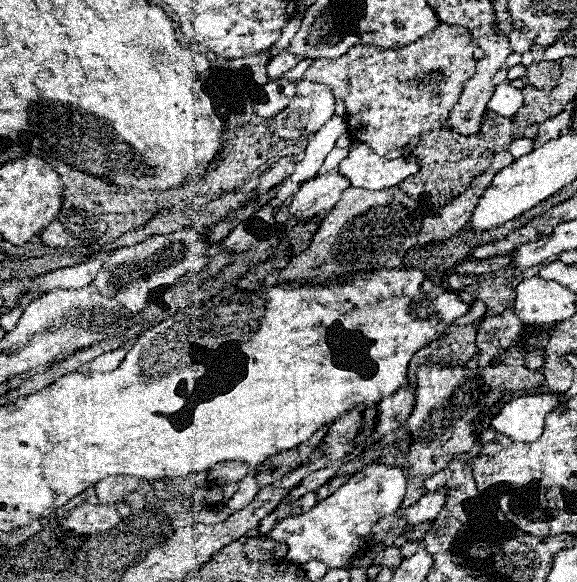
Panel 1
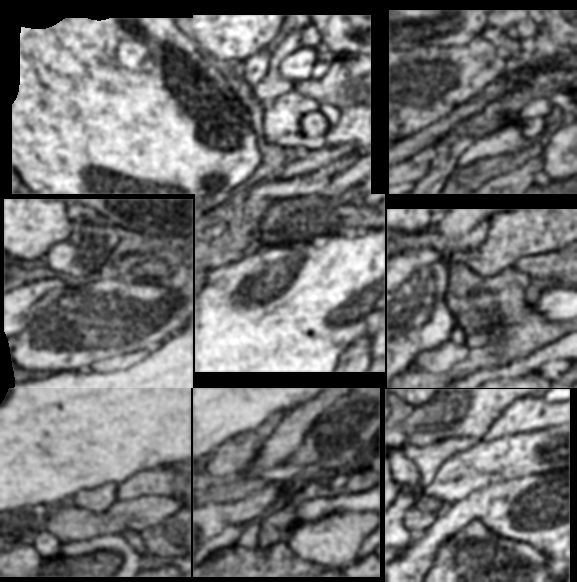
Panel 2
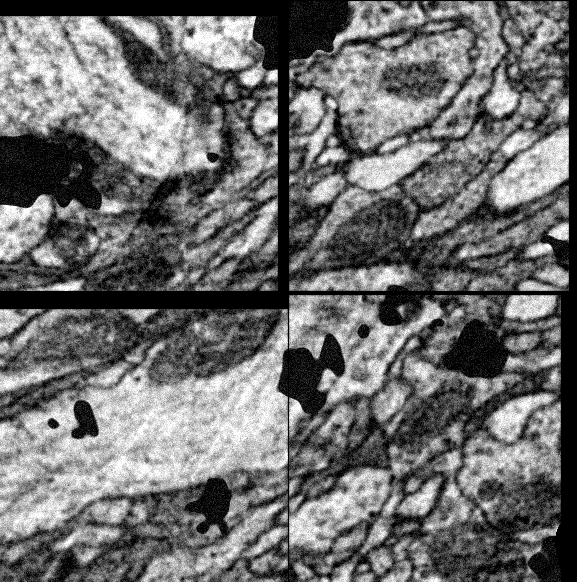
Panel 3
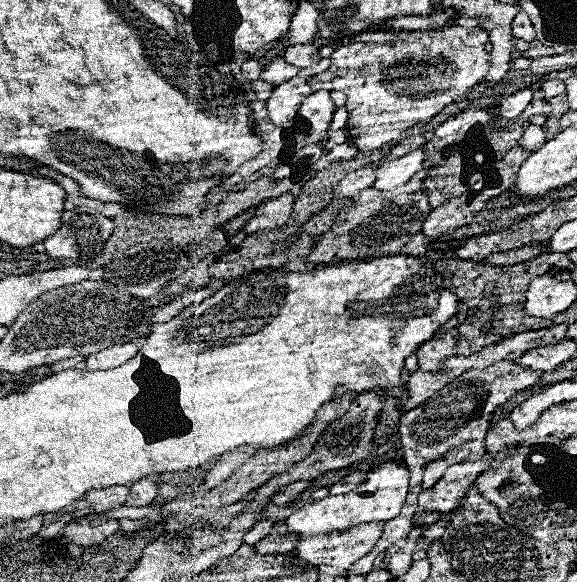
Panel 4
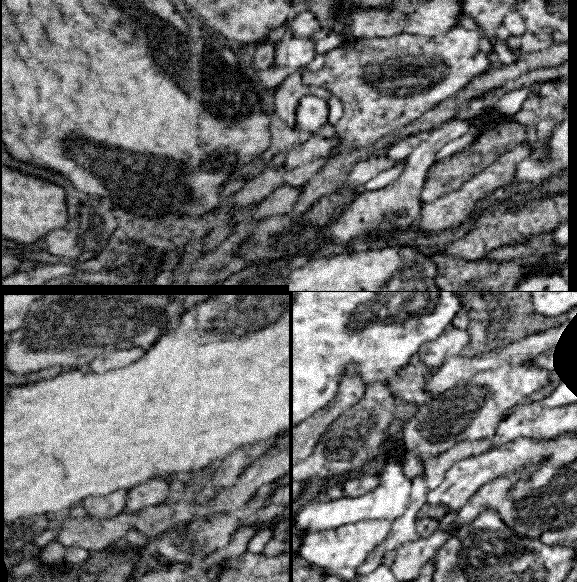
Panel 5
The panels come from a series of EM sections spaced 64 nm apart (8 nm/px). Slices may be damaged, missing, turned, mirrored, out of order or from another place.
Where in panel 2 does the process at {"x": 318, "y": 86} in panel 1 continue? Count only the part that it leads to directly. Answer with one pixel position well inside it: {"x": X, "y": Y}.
{"x": 314, "y": 125}

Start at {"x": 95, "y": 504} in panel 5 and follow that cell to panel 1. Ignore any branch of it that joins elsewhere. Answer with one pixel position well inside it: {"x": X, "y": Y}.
{"x": 110, "y": 490}

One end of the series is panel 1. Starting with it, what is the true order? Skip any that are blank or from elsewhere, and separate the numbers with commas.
1, 3, 4, 5, 2

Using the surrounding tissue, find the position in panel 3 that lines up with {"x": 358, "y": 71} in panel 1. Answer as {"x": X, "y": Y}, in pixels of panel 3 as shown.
{"x": 349, "y": 72}

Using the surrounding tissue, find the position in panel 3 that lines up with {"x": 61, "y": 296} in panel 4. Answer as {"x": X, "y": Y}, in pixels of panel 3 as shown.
{"x": 60, "y": 313}

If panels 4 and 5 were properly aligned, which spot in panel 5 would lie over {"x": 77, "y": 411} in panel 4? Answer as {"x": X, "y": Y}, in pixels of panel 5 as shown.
{"x": 80, "y": 414}

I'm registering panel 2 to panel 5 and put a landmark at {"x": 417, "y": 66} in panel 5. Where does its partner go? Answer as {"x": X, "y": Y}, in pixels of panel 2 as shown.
{"x": 430, "y": 75}

